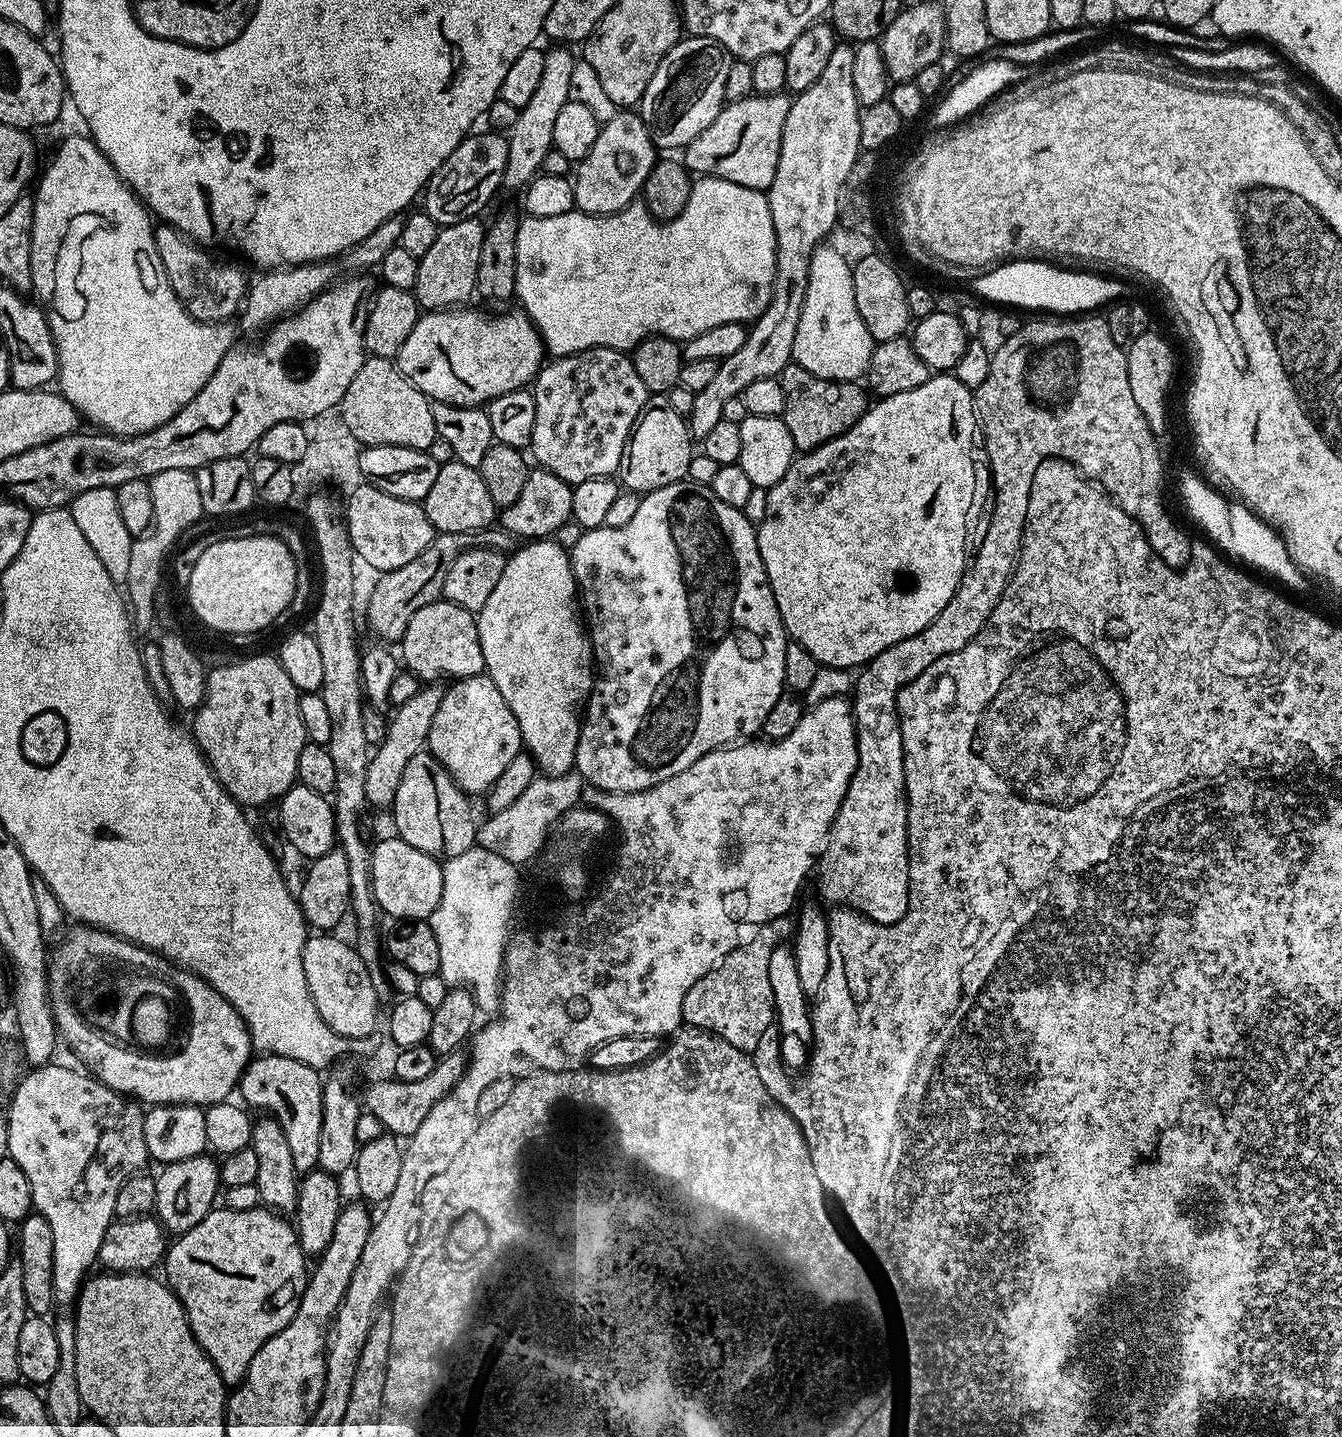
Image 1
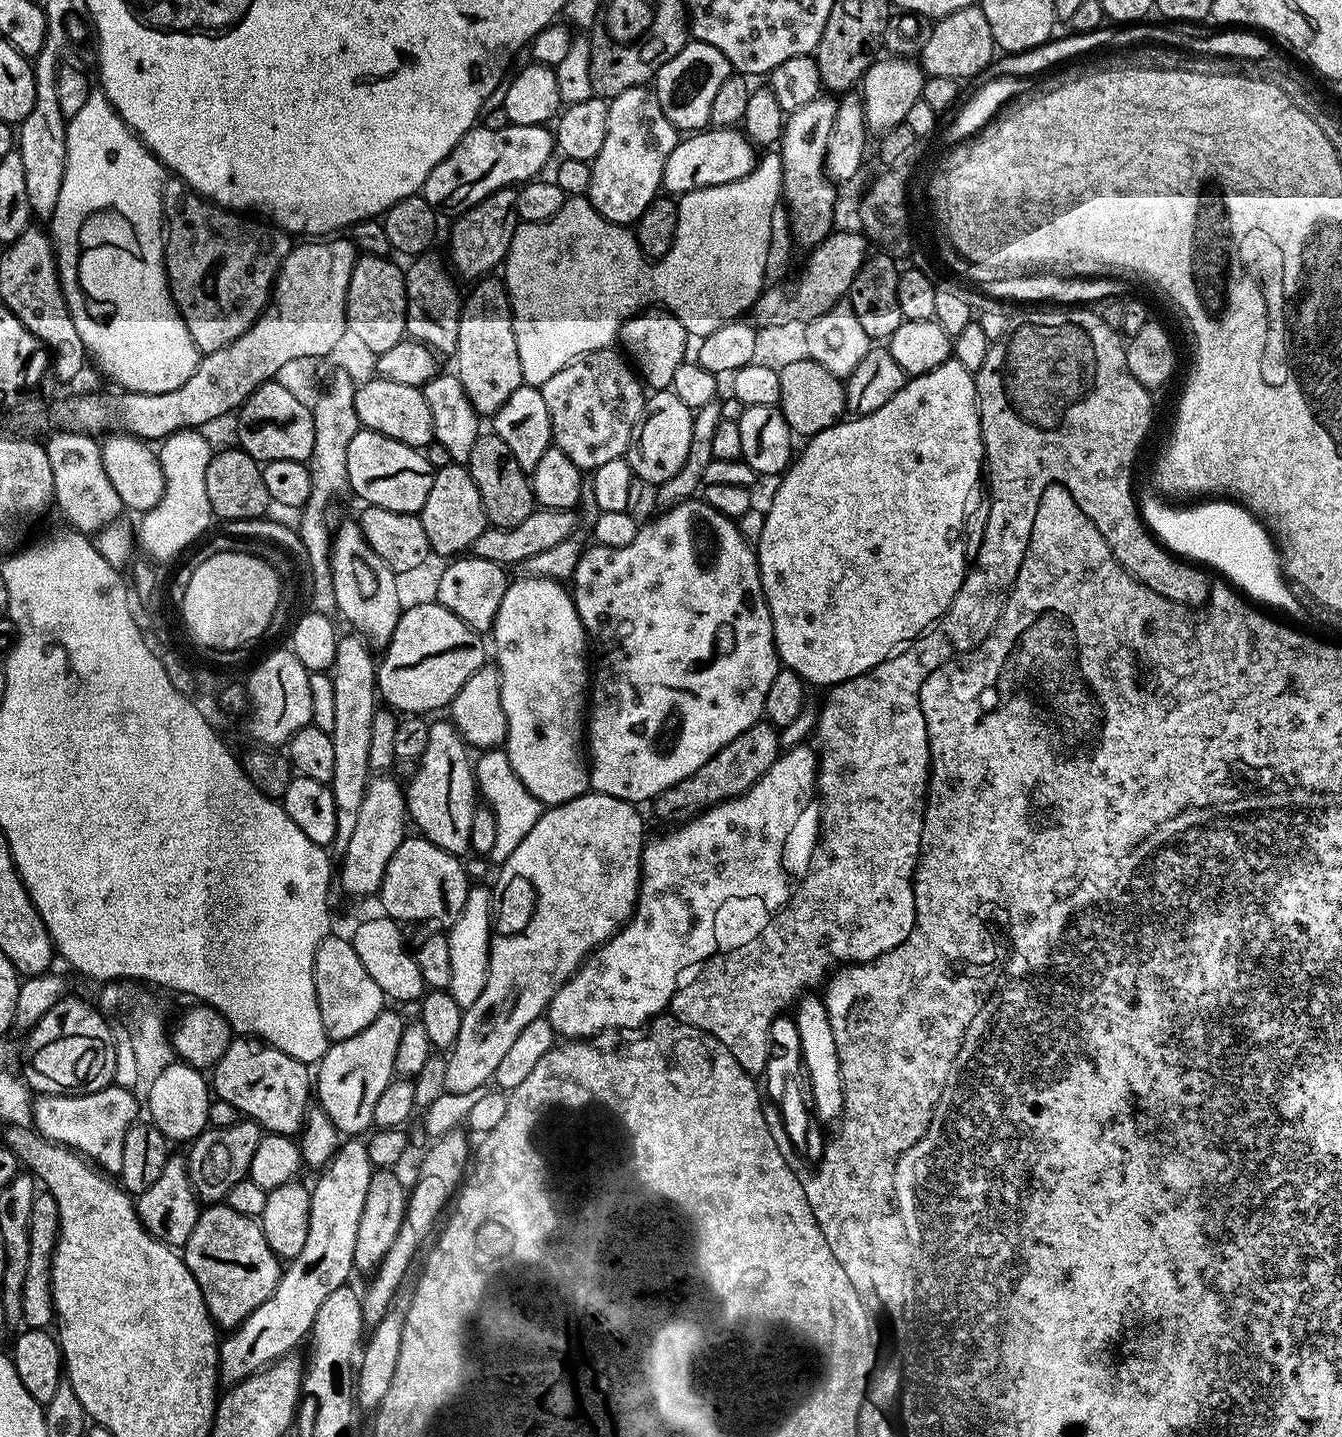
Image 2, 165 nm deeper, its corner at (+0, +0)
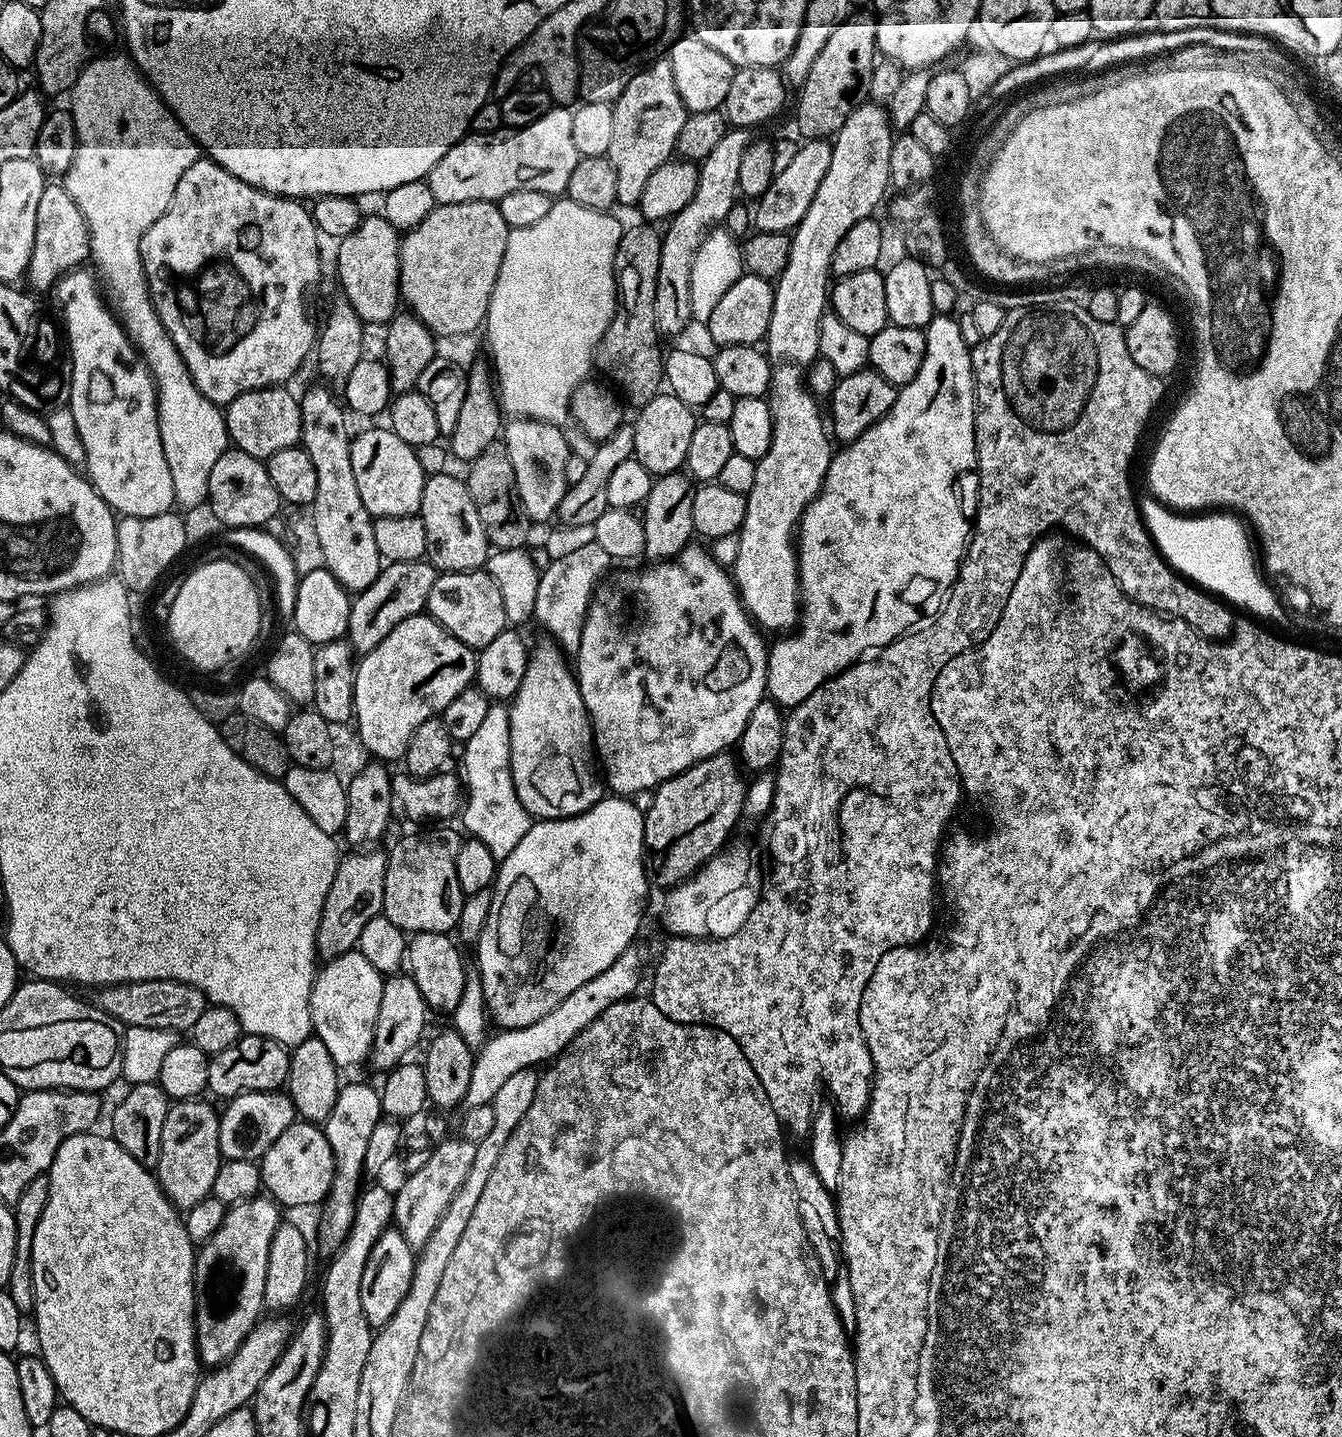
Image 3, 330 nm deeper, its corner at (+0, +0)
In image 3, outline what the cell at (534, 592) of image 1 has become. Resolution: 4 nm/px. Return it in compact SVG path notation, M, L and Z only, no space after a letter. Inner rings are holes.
M547 642L531 649L526 666L526 678L518 686L510 701L510 766L514 778L514 790L533 818L541 820L561 820L567 816L577 816L602 798L602 776L594 763L592 742L592 722L582 702L580 684L575 671L570 667L569 657L559 644Z

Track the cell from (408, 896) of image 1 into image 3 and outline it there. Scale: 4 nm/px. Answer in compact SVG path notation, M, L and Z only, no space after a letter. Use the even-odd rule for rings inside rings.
M432 826L429 832L416 832L413 836L404 836L396 845L393 846L392 852L387 853L388 865L386 866L386 890L384 891L384 911L383 915L394 922L394 925L398 926L405 934L411 934L413 932L447 932L453 931L452 927L460 920L460 915L464 912L464 903L466 903L466 897L464 891L458 886L458 870L454 870L454 858L458 858L458 850L462 843L462 836L459 831L455 832L452 828L436 828L440 826Z

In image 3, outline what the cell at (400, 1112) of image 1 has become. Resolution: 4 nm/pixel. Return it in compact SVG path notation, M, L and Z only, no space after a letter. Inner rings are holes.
M608 794L600 799L590 810L586 810L577 816L567 816L561 820L541 820L537 819L526 830L526 835L505 860L499 861L496 869L496 878L490 889L492 901L488 904L488 917L484 920L484 929L480 932L480 937L476 940L476 963L474 968L481 978L482 993L485 995L485 1008L490 1017L491 1023L497 1029L521 1028L530 1026L530 1022L538 1022L538 1018L543 1018L562 1002L562 998L567 998L578 986L590 982L590 978L598 978L606 966L610 966L625 952L627 948L633 947L636 935L640 932L640 923L644 920L644 903L648 900L650 885L644 873L644 858L646 849L644 847L644 812L636 809L632 805L631 799L619 794Z

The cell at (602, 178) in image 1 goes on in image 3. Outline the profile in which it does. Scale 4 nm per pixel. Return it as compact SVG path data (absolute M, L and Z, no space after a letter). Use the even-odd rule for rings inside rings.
M657 58L651 64L644 65L630 78L626 90L612 105L614 110L614 135L610 141L608 161L614 166L614 175L618 178L617 205L639 205L642 189L646 186L650 174L658 170L667 160L673 159L678 142L678 130L690 114L684 107L682 98L674 86L674 70L668 58Z

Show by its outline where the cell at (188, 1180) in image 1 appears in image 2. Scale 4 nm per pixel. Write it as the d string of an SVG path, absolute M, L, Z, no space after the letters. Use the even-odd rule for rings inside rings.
M242 1118L235 1124L227 1128L208 1128L198 1135L189 1145L190 1152L186 1154L186 1163L188 1165L188 1177L192 1183L192 1189L195 1190L197 1197L204 1202L220 1202L230 1190L230 1186L234 1186L234 1182L245 1179L248 1175L248 1168L251 1158L257 1149L258 1142L262 1135L262 1129L255 1121Z

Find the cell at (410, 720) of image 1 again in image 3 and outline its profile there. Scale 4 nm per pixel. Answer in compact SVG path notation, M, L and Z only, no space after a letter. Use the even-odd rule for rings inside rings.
M352 850L349 856L345 855L336 865L334 882L330 882L330 890L326 894L318 922L316 955L321 961L327 962L353 951L359 945L359 936L366 922L384 911L388 858L383 851L368 851L372 850Z

